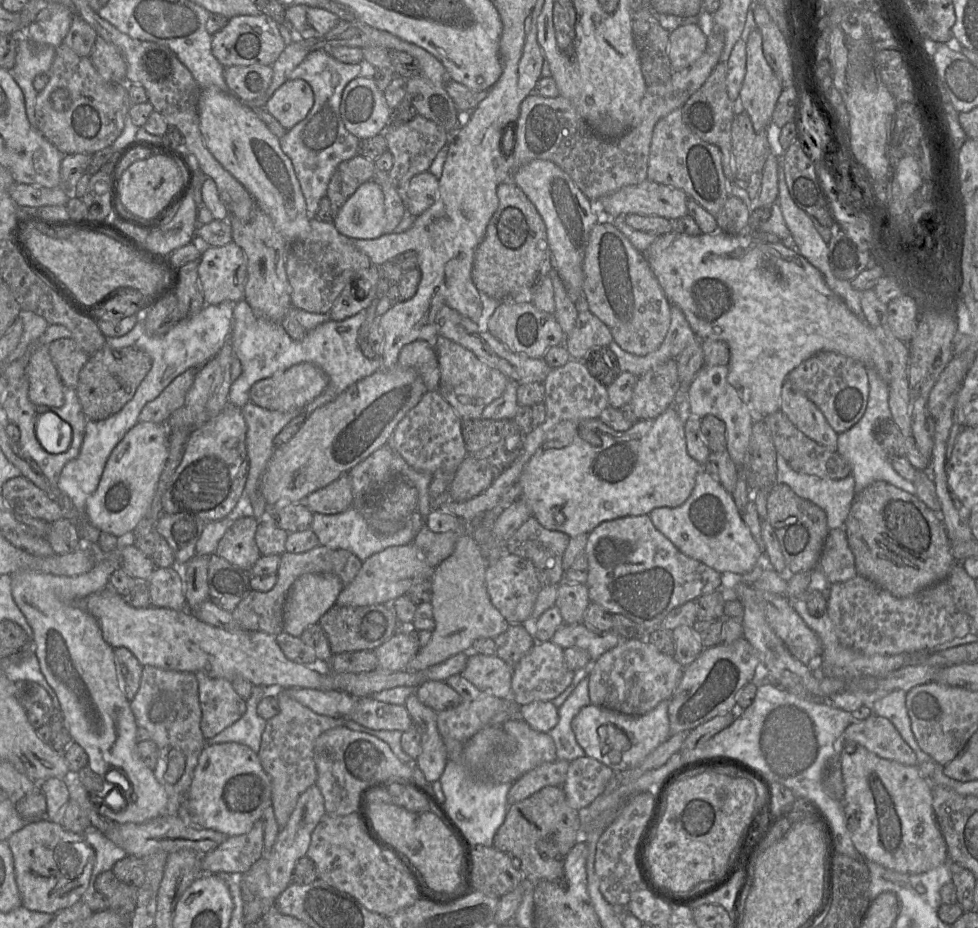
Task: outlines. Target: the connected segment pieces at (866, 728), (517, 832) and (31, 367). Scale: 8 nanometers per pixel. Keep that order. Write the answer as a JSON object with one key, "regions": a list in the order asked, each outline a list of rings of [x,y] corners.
{"regions":[[[[871,714],[862,721],[854,721],[843,733],[843,741],[853,741],[877,756],[908,766],[917,766],[912,748],[903,740],[895,726],[887,719]]],[[[546,786],[531,796],[510,804],[493,846],[509,854],[523,877],[530,882],[560,881],[564,860],[583,834],[583,814],[571,808],[561,786]]],[[[48,346],[34,348],[26,367],[28,397],[36,405],[61,407],[64,404],[64,384],[52,362]]]]}

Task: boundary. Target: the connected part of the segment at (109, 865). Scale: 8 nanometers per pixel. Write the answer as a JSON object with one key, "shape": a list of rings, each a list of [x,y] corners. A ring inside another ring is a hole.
{"shape":[[[88,830],[83,834],[83,837],[95,851],[95,863],[92,869],[92,875],[88,888],[81,898],[81,900],[87,903],[88,899],[96,892],[95,880],[97,876],[104,871],[112,870],[117,861],[127,856],[127,852],[116,846],[97,830]]]}

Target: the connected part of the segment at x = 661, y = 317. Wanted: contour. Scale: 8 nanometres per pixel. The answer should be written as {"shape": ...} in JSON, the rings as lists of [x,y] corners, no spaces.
{"shape":[[[602,219],[592,228],[583,261],[583,293],[591,313],[611,331],[613,339],[626,352],[643,356],[657,350],[671,324],[671,305],[654,276],[646,258],[609,219]]]}

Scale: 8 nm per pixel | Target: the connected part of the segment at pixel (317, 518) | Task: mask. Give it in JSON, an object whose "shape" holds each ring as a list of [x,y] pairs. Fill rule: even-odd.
{"shape":[[[353,507],[337,514],[320,514],[313,512],[311,530],[318,537],[321,545],[331,549],[348,550],[355,554],[362,562],[371,555],[380,552],[389,546],[408,544],[413,542],[414,539],[414,531],[412,529],[410,517],[395,533],[380,535],[368,525],[365,517]]]}

